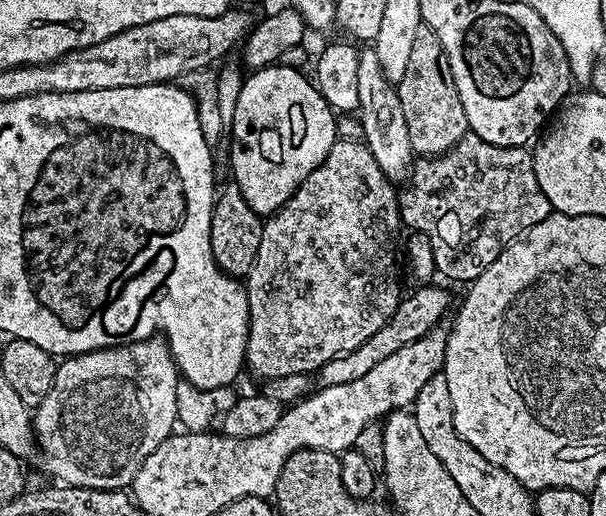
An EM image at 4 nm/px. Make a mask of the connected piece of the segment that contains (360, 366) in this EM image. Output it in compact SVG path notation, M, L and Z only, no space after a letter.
M420 285L418 287L420 290L413 291L408 298L406 295L400 301L393 316L389 316L389 320L385 320L385 324L381 324L381 328L377 328L377 332L373 332L369 340L365 340L365 344L353 348L353 352L342 354L325 363L317 371L318 385L324 387L333 384L350 384L351 381L365 376L365 372L371 371L377 364L381 364L381 360L393 356L393 352L405 348L405 344L413 344L419 338L425 337L431 330L436 329L442 323L439 321L446 316L447 309L451 306L451 298L441 287L435 285Z

